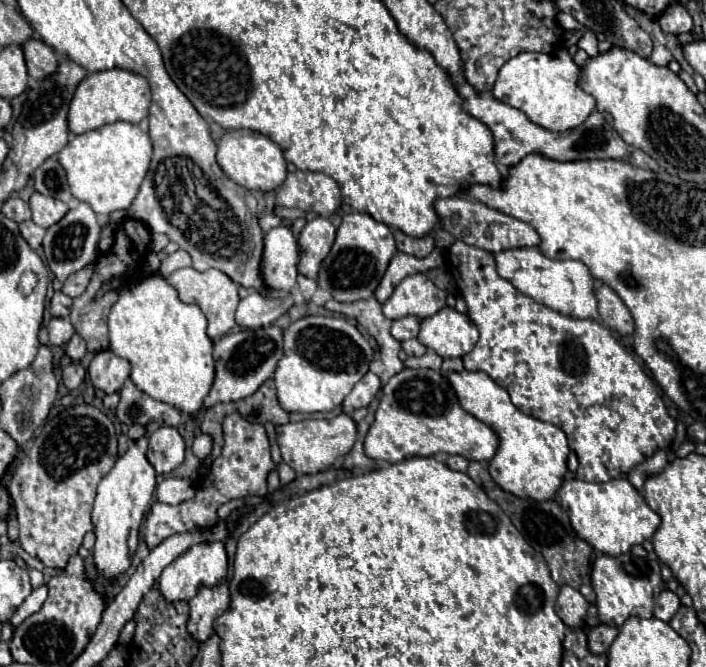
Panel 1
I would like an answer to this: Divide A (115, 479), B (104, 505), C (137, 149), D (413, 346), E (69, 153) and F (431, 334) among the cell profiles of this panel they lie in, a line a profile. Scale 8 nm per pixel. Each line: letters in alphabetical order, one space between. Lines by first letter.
A B
C E
D
F

